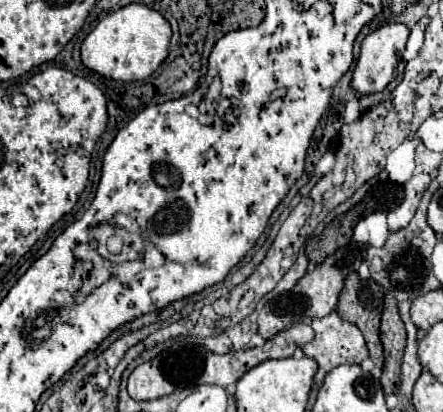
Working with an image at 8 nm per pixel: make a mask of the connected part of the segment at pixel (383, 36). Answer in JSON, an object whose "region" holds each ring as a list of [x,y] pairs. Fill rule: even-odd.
{"region":[[[388,24],[388,26],[382,26],[378,30],[374,30],[372,34],[368,34],[362,40],[362,44],[360,44],[360,56],[358,56],[358,62],[354,66],[352,82],[350,82],[350,86],[360,96],[382,92],[388,86],[388,82],[394,78],[398,62],[402,60],[402,52],[404,52],[408,34],[410,34],[410,30],[406,26],[402,26],[402,24]]]}

